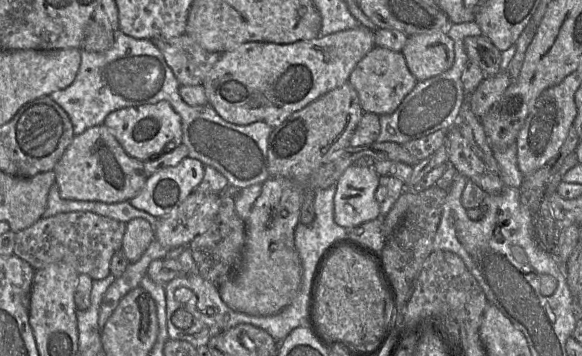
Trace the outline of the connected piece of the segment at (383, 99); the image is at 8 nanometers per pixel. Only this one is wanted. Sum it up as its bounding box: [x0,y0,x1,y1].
[348,46,418,115]

